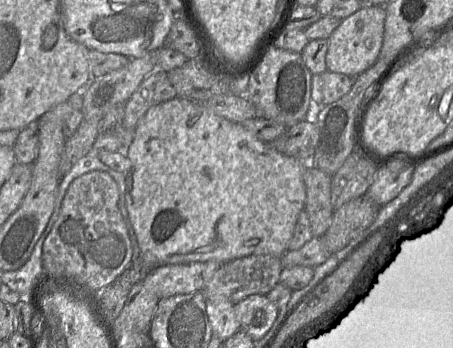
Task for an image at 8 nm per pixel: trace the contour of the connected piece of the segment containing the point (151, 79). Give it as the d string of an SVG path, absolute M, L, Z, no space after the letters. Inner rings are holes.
M161 69L154 70L143 79L125 103L122 124L127 128L135 128L151 107L175 97L177 97L177 93L170 83L168 72Z

